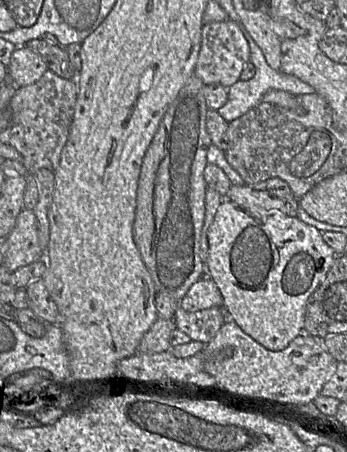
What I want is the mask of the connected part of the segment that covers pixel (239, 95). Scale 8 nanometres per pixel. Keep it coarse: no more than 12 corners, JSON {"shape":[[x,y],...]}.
{"shape":[[248,31],[253,78],[228,88],[217,112],[228,122],[262,102],[268,91],[316,93],[293,75],[272,69]]}

